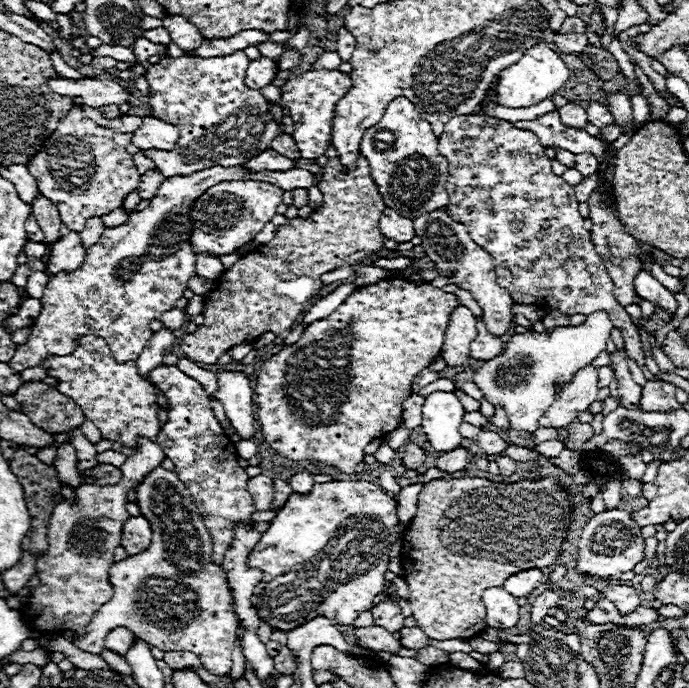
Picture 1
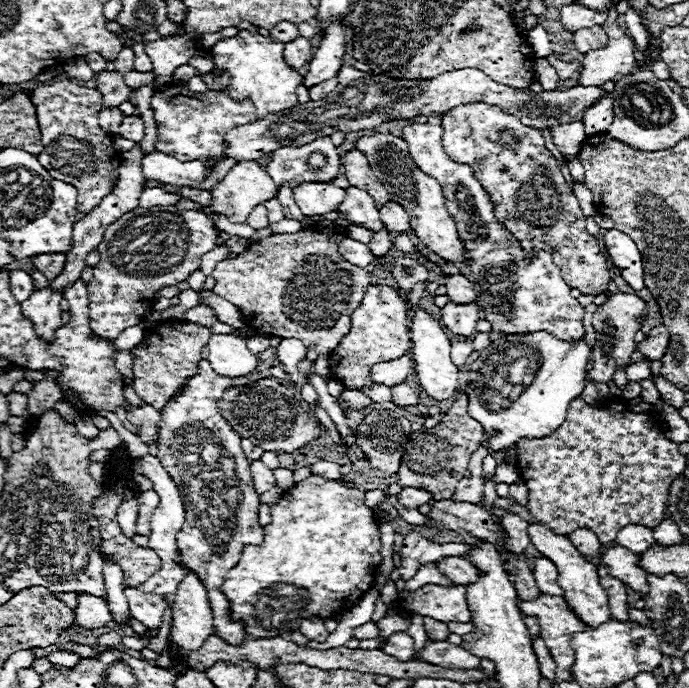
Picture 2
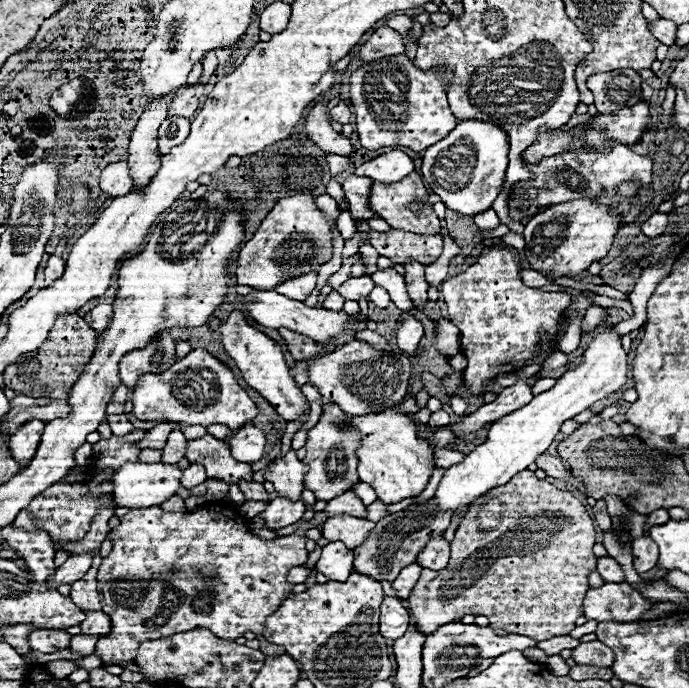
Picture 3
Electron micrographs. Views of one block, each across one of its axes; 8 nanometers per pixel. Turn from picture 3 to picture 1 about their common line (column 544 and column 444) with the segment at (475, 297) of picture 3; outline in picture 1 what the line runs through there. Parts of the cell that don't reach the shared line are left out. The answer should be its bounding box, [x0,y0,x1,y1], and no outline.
[254,278,458,474]

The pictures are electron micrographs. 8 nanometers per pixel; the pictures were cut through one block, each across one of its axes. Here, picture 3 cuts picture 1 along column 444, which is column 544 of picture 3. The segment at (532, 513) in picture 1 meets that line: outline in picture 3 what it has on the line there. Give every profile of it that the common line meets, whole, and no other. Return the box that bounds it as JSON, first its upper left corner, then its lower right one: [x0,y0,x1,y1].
[408,470,598,640]

